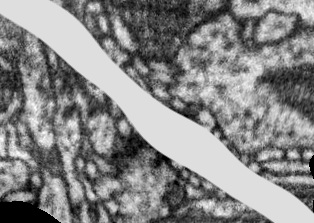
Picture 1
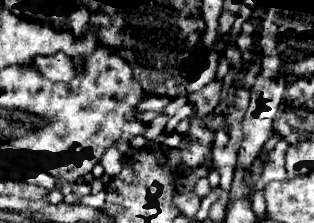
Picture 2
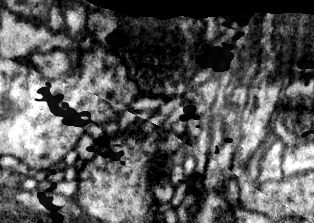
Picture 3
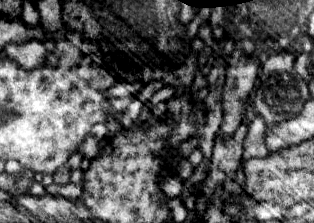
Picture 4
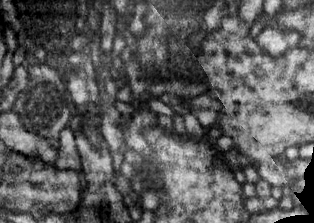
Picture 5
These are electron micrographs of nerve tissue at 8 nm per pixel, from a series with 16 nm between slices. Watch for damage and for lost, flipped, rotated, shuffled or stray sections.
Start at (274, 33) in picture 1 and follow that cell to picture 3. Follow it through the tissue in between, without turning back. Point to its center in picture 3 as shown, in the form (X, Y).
(55, 65)

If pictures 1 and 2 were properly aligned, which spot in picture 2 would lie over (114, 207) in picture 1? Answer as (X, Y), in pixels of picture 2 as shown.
(176, 222)

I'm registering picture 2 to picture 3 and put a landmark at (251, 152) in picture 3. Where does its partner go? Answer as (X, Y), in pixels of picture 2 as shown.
(254, 152)

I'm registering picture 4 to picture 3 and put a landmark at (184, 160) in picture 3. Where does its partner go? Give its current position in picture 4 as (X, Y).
(190, 154)

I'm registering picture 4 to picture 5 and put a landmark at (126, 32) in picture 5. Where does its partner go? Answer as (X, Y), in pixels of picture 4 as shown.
(197, 19)

